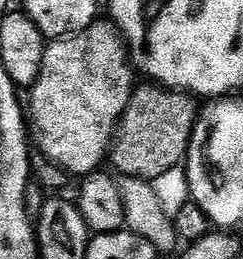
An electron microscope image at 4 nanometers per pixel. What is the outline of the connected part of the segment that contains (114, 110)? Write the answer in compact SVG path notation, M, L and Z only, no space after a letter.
M96 21L78 35L67 35L64 39L53 40L44 53L40 77L29 92L30 119L38 130L37 150L71 177L93 175L101 168L98 166L107 158L111 140L136 88L136 71L131 66L128 48L118 28L113 22L102 22Z

